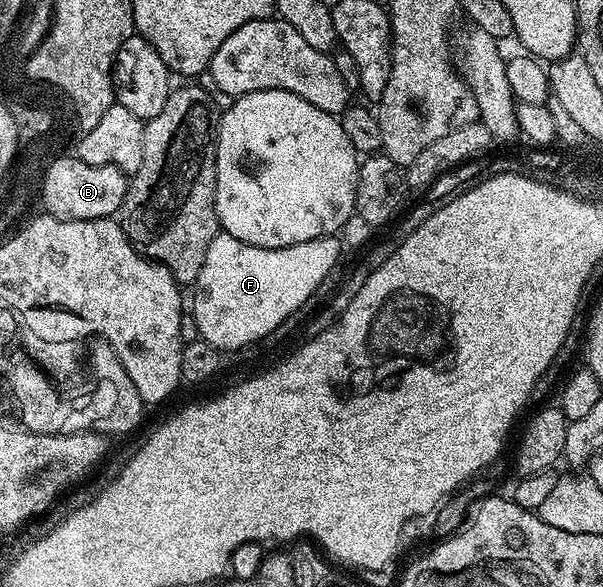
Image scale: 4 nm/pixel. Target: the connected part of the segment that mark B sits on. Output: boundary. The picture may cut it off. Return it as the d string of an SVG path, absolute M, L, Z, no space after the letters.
M76 155L53 159L44 166L45 174L41 177L41 201L48 216L64 221L82 221L120 214L121 204L129 190L129 177L125 173L110 165L95 167L83 163Z

